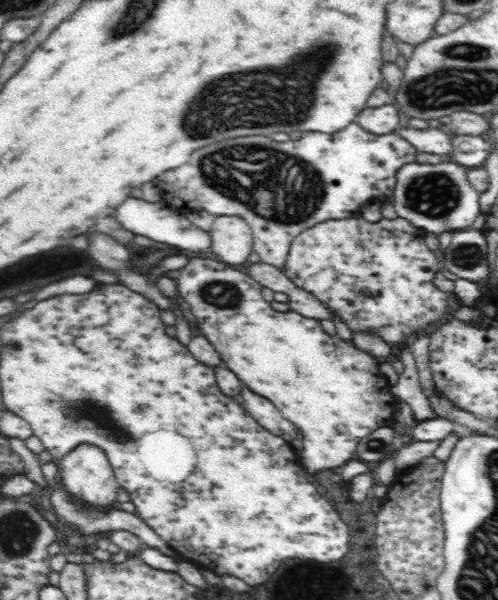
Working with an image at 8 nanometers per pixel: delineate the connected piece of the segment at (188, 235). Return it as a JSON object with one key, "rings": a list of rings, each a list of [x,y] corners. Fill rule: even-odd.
{"rings":[[[134,197],[126,198],[124,204],[116,210],[116,219],[130,232],[147,236],[154,242],[164,242],[164,244],[178,246],[178,248],[192,250],[192,252],[208,252],[212,248],[210,232],[206,232],[206,230],[202,230],[202,228],[192,223],[186,217],[185,212],[176,212],[170,206],[164,206],[160,200],[148,202]]]}

